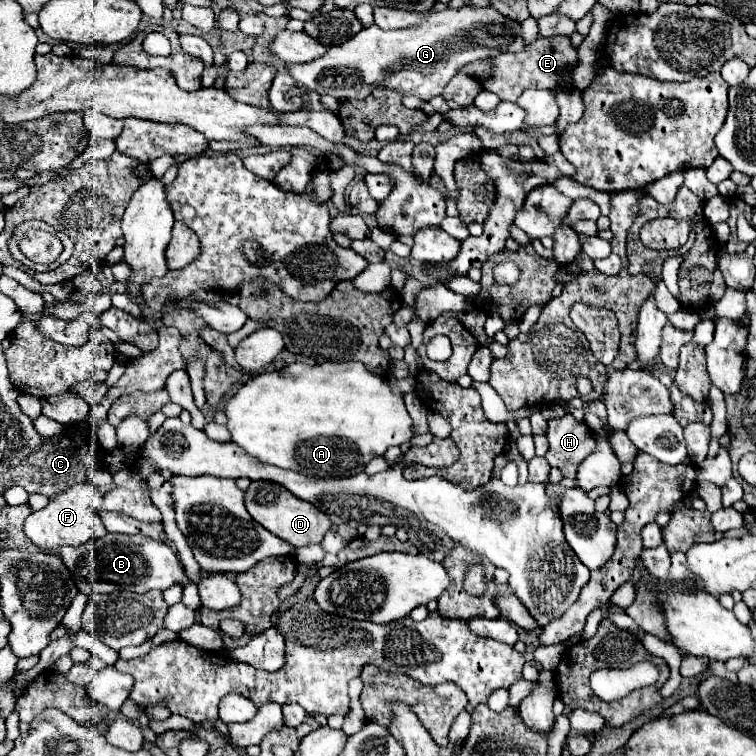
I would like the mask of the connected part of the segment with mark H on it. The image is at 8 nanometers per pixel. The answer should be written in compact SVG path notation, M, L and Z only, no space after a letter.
M571 415L551 419L547 439L549 453L545 455L545 459L551 467L557 467L563 477L573 477L579 463L595 449L591 429L585 423L575 421Z

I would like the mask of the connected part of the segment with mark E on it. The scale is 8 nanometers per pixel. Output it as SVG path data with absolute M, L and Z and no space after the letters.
M539 37L533 45L529 45L521 53L503 53L495 59L483 59L469 63L461 69L461 73L471 75L483 83L483 87L491 93L495 93L501 101L515 103L517 97L525 89L555 89L559 85L571 83L571 63L577 63L577 49L569 45L567 37L555 37L555 39L543 39Z

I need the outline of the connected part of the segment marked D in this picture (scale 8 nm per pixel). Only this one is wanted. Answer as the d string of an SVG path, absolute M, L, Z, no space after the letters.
M253 481L249 485L249 489L245 491L245 505L257 523L261 523L267 531L281 537L295 549L313 545L313 543L321 543L323 535L331 529L331 521L327 519L327 515L323 515L323 511L319 511L315 505L295 497L283 485L277 485L271 481Z

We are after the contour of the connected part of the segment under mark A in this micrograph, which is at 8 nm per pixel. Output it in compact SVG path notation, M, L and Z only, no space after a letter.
M359 361L305 365L291 363L279 371L251 377L227 403L227 429L233 441L249 455L263 463L299 471L309 477L351 477L365 465L381 457L391 445L403 445L413 437L413 419L409 417L403 397L393 393L387 379L373 375Z

